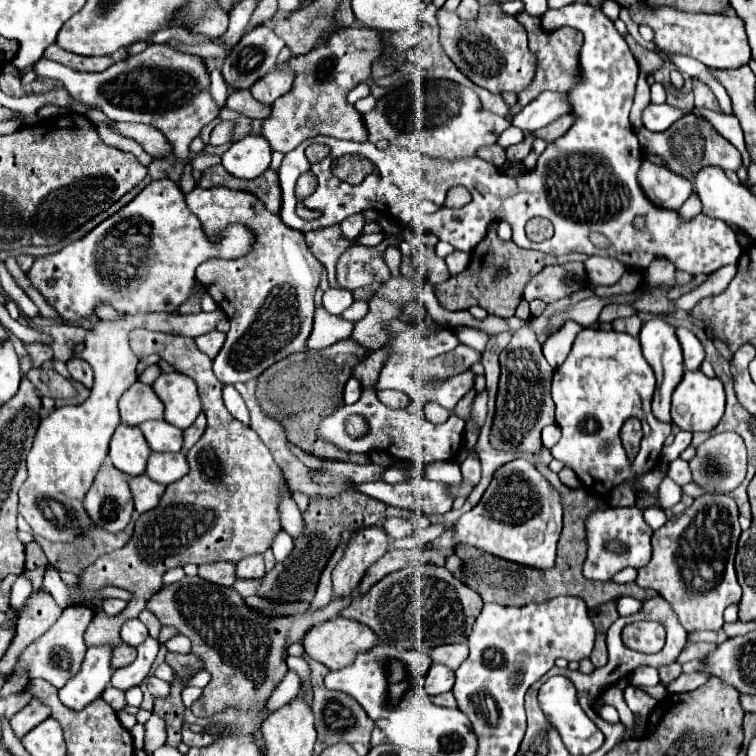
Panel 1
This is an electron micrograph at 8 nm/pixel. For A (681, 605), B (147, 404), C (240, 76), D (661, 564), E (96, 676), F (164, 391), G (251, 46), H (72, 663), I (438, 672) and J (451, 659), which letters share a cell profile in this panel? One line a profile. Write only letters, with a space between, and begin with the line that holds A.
A D
B
C G
E
F
H
I
J

